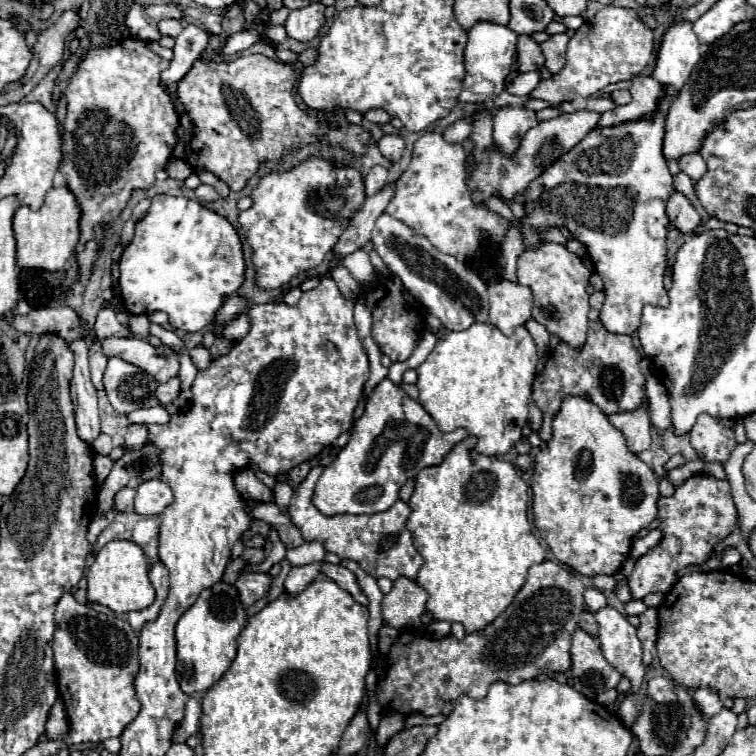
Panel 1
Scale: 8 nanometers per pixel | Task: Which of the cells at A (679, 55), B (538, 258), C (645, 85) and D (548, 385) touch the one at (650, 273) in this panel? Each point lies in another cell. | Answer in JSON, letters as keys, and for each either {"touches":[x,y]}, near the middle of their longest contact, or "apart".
{"A":{"touches":[667,92]},"B":{"touches":[534,246]},"C":{"touches":[639,117]},"D":{"touches":[601,321]}}

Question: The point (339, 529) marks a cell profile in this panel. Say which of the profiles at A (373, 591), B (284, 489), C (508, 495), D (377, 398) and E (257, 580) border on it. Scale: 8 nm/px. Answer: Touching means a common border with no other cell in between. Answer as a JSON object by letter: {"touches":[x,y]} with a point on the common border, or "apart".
{"A":{"touches":[360,567]},"B":{"touches":[289,502]},"C":{"touches":[413,541]},"D":{"touches":[345,513]},"E":"apart"}

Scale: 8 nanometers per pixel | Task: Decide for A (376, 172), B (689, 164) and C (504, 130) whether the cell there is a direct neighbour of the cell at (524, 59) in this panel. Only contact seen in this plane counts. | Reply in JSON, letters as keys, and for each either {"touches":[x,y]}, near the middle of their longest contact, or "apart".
{"A":"apart","B":"apart","C":"apart"}

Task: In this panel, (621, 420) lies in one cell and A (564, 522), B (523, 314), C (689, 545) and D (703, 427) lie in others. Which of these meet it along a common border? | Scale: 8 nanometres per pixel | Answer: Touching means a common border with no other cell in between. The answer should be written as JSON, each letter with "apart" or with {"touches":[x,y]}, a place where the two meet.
{"A":{"touches":[622,435]},"B":"apart","C":"apart","D":"apart"}

